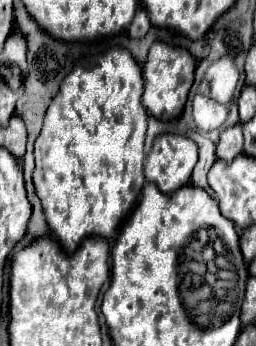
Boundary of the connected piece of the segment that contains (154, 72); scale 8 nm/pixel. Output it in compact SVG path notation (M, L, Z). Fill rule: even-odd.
M156 40L150 46L148 60L144 64L142 104L148 110L148 114L158 118L158 120L164 120L164 122L178 118L184 110L186 100L188 100L188 92L190 92L190 86L194 82L194 70L196 70L196 60L192 58L192 54L186 48L174 48L166 42ZM146 76L148 76L148 80L146 80Z

